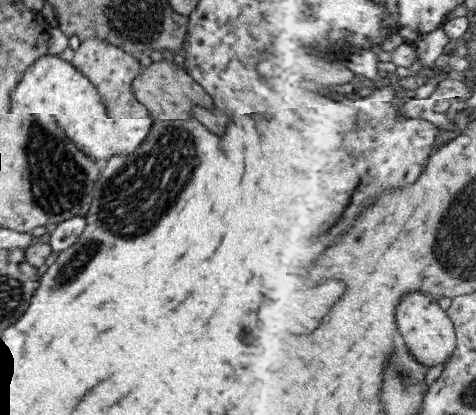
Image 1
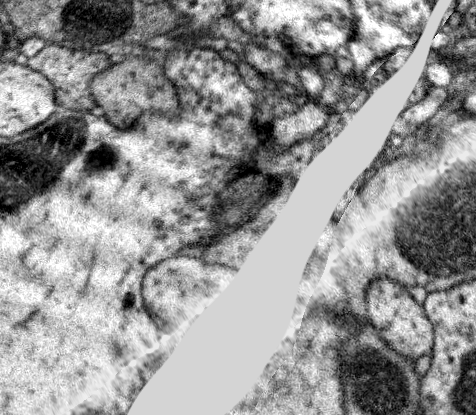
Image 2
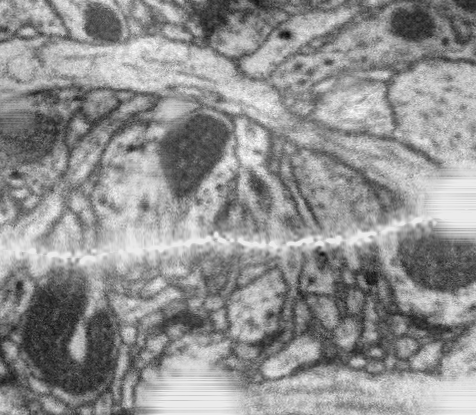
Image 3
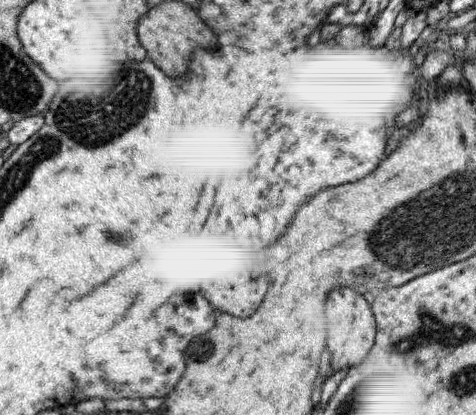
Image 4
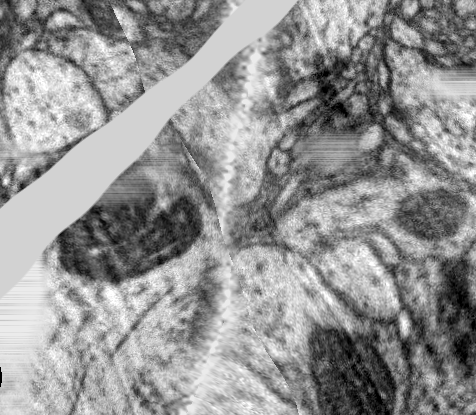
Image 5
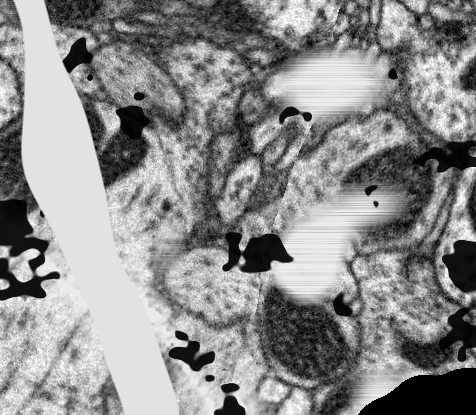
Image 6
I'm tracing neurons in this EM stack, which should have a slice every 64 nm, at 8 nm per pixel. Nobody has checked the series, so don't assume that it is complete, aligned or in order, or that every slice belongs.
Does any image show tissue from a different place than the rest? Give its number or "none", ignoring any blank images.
3

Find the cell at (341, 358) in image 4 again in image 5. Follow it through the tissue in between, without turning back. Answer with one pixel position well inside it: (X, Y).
(348, 265)

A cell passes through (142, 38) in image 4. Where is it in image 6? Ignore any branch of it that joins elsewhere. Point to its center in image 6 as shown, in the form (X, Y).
(122, 63)

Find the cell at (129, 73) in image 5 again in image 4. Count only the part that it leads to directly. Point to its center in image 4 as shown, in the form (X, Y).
(118, 8)

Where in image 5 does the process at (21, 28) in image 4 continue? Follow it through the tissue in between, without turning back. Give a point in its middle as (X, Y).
(47, 103)

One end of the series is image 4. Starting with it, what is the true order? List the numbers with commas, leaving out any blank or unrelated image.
4, 1, 2, 6, 5

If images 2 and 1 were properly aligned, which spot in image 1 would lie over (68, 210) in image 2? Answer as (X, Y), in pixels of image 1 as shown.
(185, 240)

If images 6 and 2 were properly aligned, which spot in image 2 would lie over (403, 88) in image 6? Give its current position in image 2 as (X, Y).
(427, 147)

